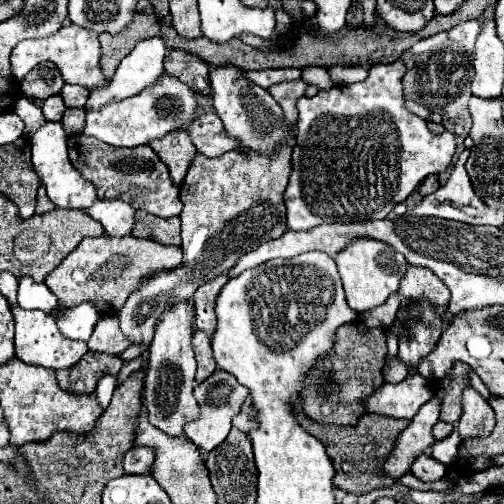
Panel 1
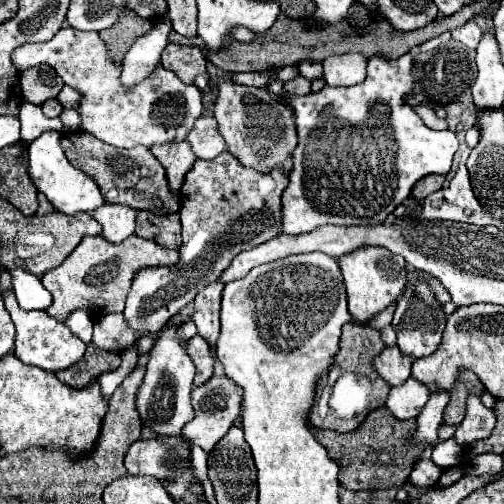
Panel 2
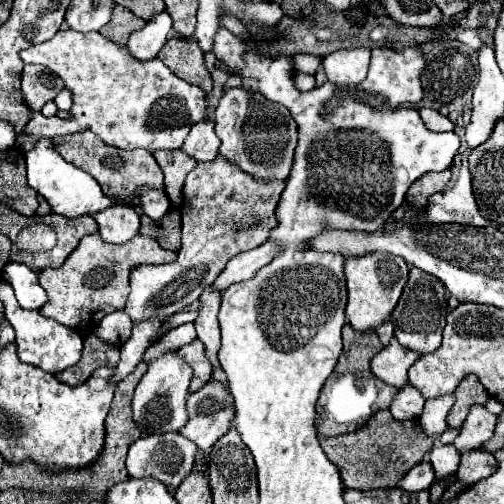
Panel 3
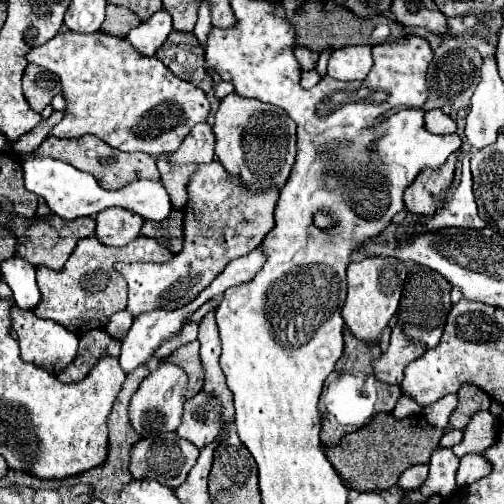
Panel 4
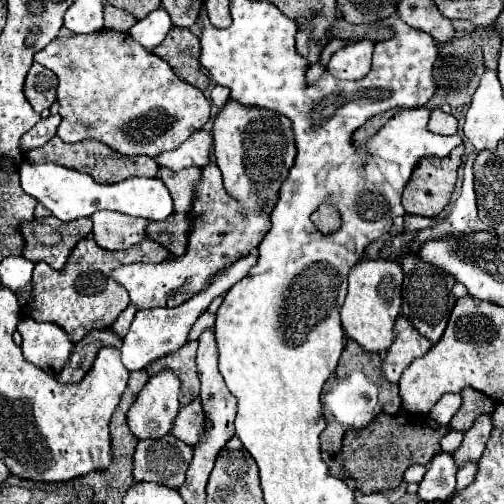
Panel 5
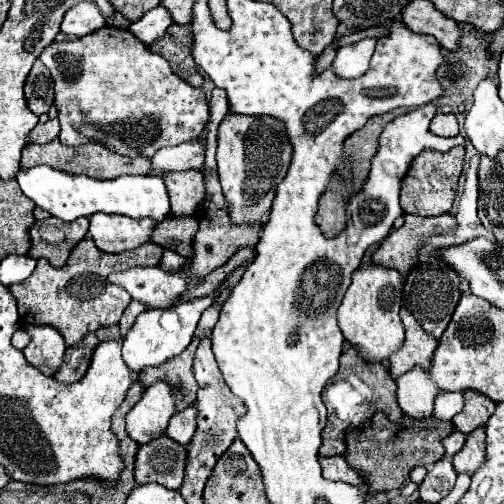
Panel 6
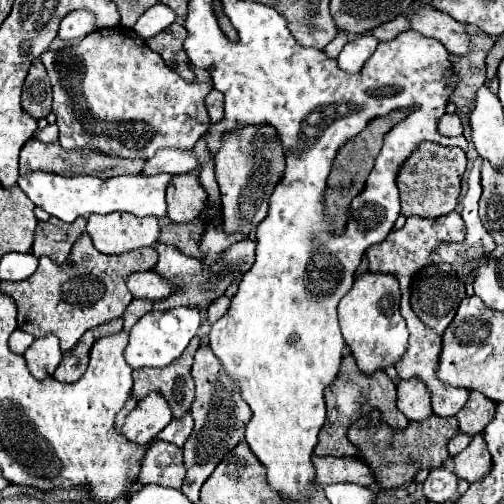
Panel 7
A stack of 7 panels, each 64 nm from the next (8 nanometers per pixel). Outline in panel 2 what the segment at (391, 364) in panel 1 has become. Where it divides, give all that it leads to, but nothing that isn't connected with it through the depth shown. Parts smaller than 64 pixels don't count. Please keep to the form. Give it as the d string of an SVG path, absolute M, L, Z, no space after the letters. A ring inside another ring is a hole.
M394 344L394 346L386 346L378 354L378 358L374 360L374 370L390 386L399 386L410 377L413 362L412 357L404 356L400 348Z

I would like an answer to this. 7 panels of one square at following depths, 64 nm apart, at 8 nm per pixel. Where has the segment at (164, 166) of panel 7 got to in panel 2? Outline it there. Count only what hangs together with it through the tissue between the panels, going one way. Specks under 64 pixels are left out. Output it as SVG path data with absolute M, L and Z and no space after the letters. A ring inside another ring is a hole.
M200 116L188 134L188 144L200 160L214 160L214 156L224 152L224 138L218 132L216 118Z

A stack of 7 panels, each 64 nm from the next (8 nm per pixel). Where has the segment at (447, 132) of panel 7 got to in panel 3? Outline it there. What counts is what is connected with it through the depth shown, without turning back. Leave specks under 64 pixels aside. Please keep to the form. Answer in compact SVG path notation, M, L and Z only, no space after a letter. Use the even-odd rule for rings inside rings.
M422 108L420 116L424 120L424 124L432 130L432 132L446 132L446 130L454 130L454 124L442 116L438 110L430 110L430 108Z

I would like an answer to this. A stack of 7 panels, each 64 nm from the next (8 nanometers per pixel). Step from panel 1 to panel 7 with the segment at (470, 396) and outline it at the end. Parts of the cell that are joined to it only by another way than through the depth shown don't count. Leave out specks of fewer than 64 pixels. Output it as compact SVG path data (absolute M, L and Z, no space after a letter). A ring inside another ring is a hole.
M480 434L472 438L472 444L464 452L454 456L454 466L456 466L456 476L466 480L468 484L482 480L490 472L492 456Z

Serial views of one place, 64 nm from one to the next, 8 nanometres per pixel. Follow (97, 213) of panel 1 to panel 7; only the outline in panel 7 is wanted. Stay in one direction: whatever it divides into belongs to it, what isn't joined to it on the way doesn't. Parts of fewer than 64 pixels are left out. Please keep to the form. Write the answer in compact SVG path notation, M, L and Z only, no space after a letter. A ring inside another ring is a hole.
M112 212L90 216L86 232L102 254L122 254L142 246L154 246L160 236L160 220L156 216L138 218L126 212Z

